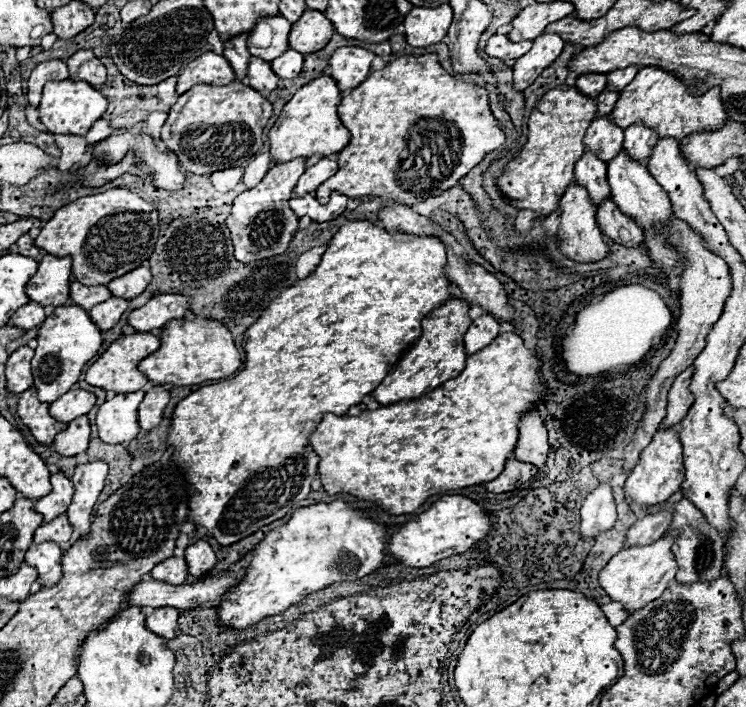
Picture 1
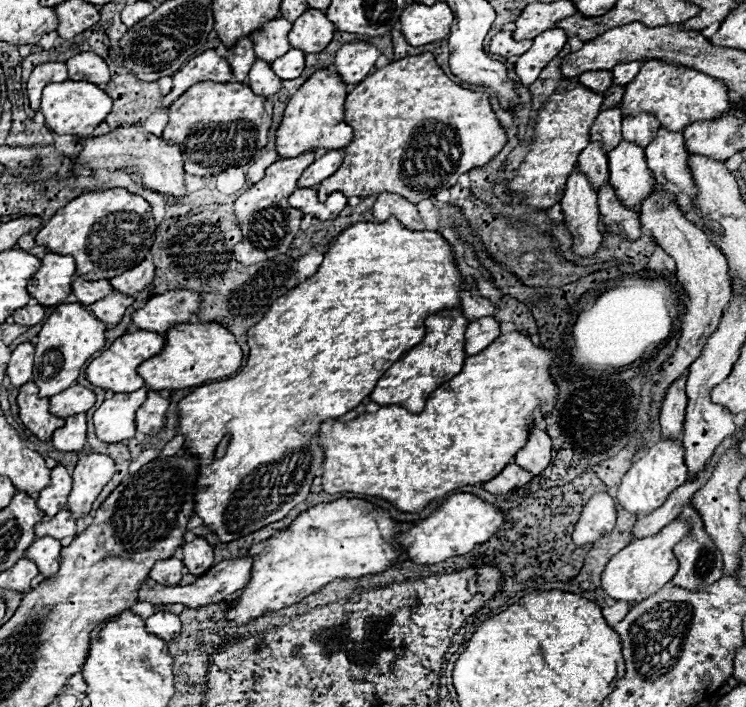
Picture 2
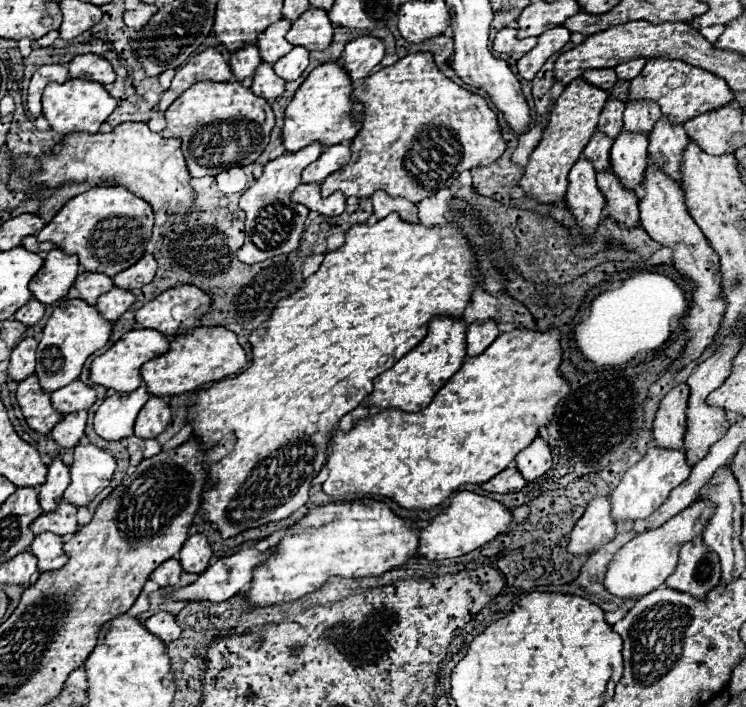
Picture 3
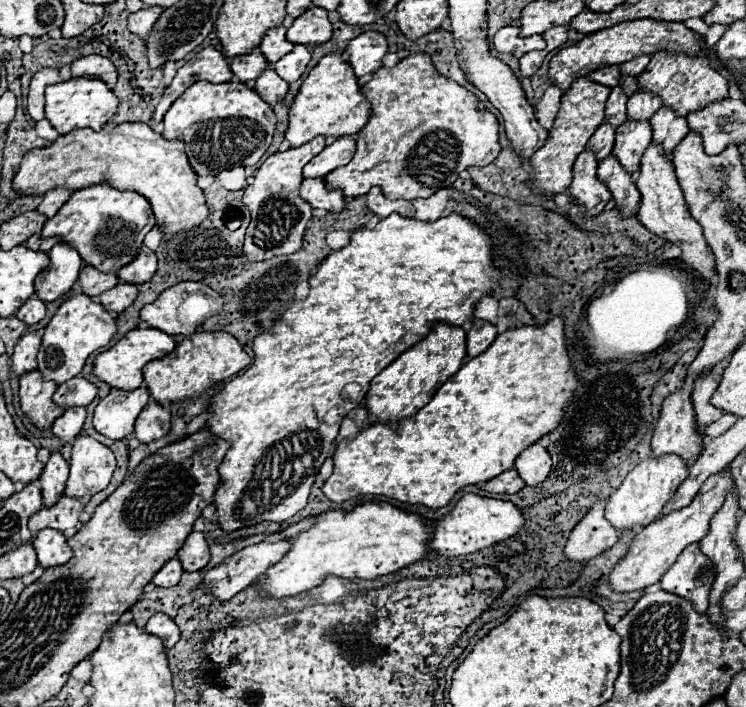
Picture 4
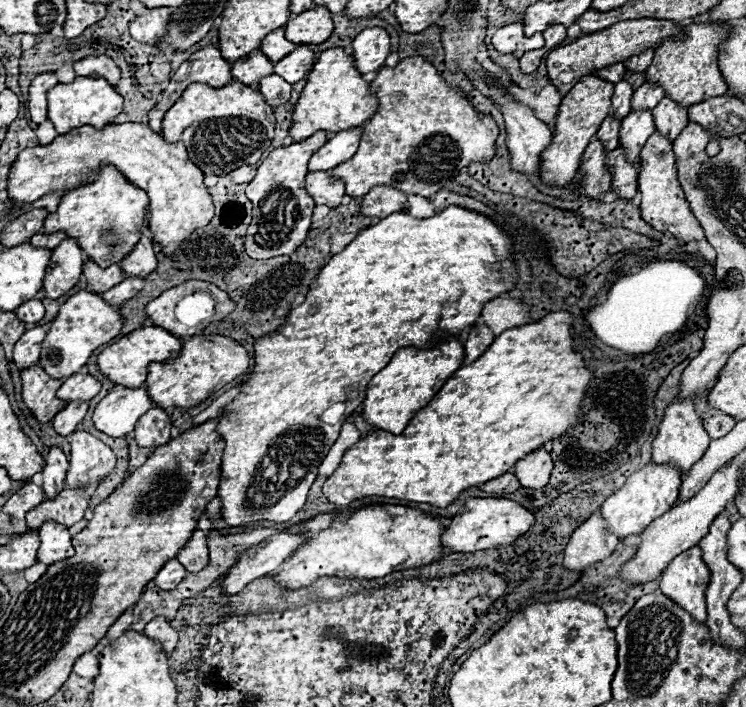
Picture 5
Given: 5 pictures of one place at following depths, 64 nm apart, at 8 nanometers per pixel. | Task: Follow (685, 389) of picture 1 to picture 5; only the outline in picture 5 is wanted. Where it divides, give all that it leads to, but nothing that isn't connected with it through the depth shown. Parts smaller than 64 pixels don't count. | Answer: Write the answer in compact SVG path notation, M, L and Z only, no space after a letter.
M674 398L664 410L664 418L662 418L662 422L658 426L658 434L652 442L652 462L654 464L672 462L682 470L682 474L686 474L692 468L692 464L704 456L708 444L710 444L710 436L706 436L702 418L698 418L694 412L694 402L690 398L688 400Z

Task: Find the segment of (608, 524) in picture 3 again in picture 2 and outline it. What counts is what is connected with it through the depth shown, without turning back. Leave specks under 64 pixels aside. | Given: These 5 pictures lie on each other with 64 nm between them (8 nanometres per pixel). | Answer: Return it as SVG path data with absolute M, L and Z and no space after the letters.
M596 492L582 508L580 520L574 526L576 546L596 542L598 538L612 532L616 524L616 506L608 492Z

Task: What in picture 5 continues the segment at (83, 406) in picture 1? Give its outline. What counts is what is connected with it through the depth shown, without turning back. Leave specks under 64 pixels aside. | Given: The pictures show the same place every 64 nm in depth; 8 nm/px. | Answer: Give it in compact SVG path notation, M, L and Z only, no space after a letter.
M76 372L74 376L62 382L56 396L66 402L90 402L98 392L100 392L100 382L94 376Z

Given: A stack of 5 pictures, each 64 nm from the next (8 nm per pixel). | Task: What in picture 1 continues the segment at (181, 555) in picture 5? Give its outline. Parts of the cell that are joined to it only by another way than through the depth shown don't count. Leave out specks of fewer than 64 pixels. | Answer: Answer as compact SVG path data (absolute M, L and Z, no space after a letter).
M204 540L190 544L186 548L184 558L188 562L188 572L196 578L202 578L204 574L208 574L216 566L216 554L212 552L210 544L204 542Z

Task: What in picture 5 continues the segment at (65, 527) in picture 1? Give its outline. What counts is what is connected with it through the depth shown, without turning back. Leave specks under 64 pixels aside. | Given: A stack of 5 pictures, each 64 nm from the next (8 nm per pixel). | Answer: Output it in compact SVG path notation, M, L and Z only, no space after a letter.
M66 488L54 500L42 502L40 506L36 506L34 510L30 510L26 514L28 528L38 530L48 520L52 520L56 524L62 524L66 528L74 526L76 522L82 520L84 510L88 508L88 500L90 500L86 496L88 490L90 488L86 488L86 490L70 490L70 488Z

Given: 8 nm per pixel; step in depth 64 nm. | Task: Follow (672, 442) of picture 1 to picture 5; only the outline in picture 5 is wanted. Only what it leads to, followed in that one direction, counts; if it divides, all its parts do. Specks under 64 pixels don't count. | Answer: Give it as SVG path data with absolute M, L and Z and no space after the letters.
M650 462L638 468L624 482L624 486L612 496L608 496L604 504L600 506L602 518L606 518L608 522L608 530L614 532L614 536L618 536L620 540L630 534L640 534L642 528L646 528L646 524L650 524L652 520L656 520L658 516L670 510L670 506L678 498L680 484L682 484L682 472L674 464L652 464Z

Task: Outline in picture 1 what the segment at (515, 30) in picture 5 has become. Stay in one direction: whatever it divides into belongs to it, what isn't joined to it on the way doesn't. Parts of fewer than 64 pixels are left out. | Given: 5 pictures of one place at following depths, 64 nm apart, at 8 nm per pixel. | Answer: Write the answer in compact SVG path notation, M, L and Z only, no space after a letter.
M494 34L494 36L486 42L484 52L486 52L490 58L498 58L498 60L502 60L502 62L508 62L508 60L520 58L520 56L526 54L530 48L532 48L532 40L510 42L506 36Z

